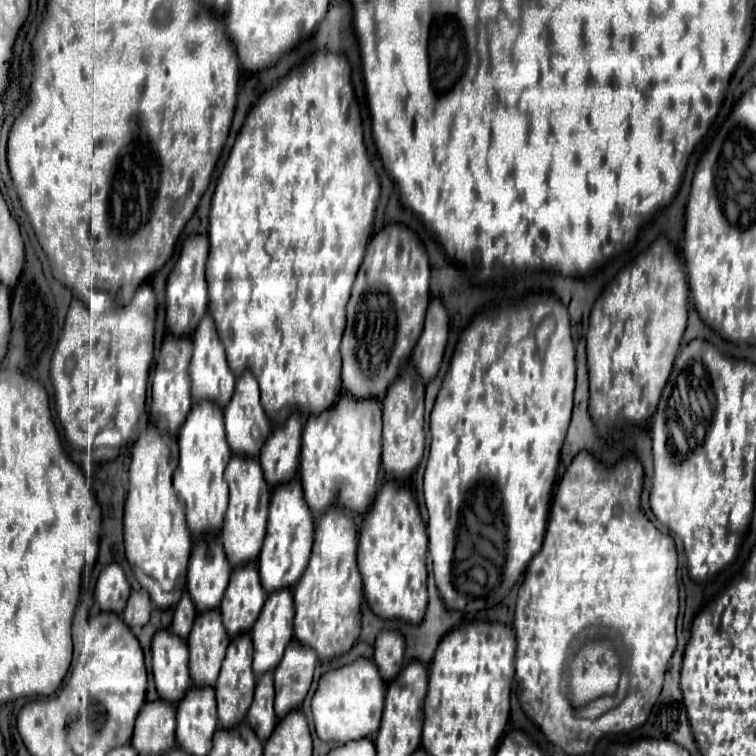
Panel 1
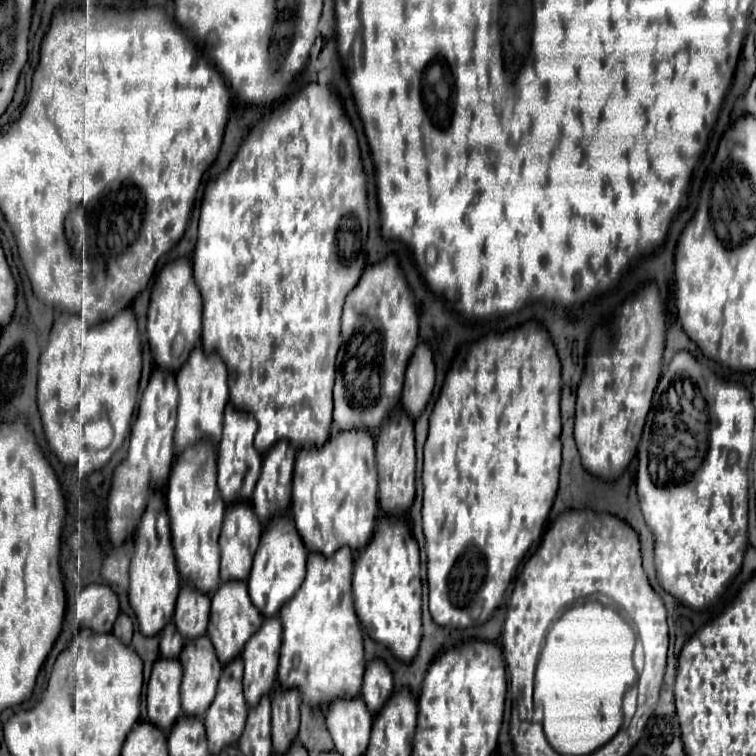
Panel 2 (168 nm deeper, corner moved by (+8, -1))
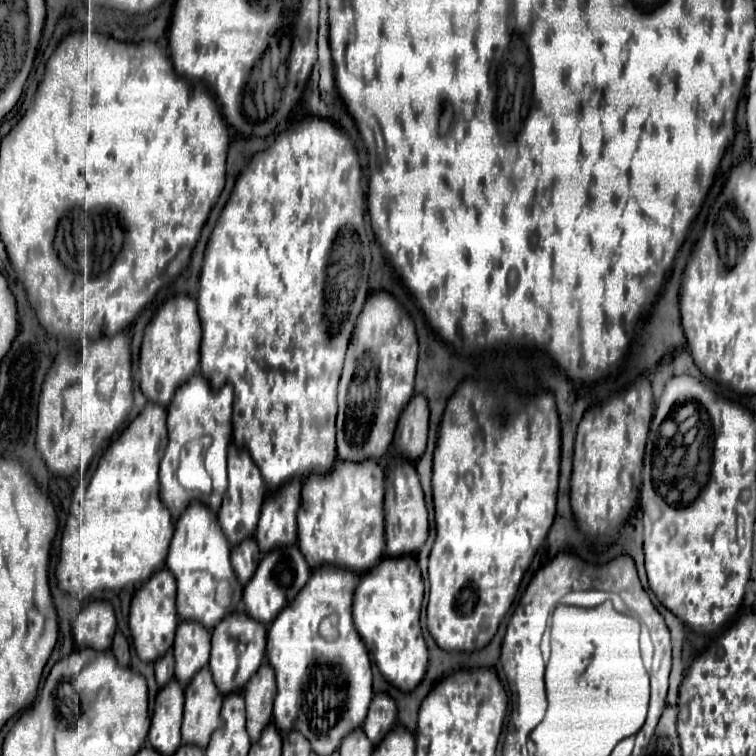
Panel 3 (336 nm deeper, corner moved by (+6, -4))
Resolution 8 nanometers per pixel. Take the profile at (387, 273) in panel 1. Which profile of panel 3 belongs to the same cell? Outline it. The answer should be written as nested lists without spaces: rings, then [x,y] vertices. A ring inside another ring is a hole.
[[[373,292],[357,318],[339,382],[337,456],[341,460],[381,458],[389,450],[397,418],[413,396],[417,350],[417,332],[407,310],[389,292]]]

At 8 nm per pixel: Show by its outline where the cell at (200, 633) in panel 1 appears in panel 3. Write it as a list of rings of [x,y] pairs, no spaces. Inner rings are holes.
[[[203,666],[185,688],[185,714],[181,726],[185,744],[201,748],[209,744],[209,738],[217,728],[221,702],[223,694],[217,690],[209,666]]]

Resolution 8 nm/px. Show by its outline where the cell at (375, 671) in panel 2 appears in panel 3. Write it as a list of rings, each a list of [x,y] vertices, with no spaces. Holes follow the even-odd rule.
[[[377,692],[371,700],[369,706],[369,714],[363,722],[363,730],[369,736],[369,740],[373,744],[381,742],[381,738],[395,726],[397,722],[397,706],[395,700],[385,694],[385,692]]]

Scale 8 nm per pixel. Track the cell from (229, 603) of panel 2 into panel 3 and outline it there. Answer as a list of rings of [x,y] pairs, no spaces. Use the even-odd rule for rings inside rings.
[[[245,612],[227,614],[213,628],[209,668],[211,668],[213,680],[215,680],[217,688],[221,690],[221,694],[241,690],[247,684],[247,680],[257,672],[257,668],[263,664],[263,658],[265,658],[265,630],[267,630],[267,626],[263,622],[257,622],[257,620],[249,618],[249,614],[245,614]]]

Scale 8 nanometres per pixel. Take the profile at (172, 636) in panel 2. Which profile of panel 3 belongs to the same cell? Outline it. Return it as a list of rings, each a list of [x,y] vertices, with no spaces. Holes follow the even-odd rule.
[[[169,650],[165,656],[161,656],[157,662],[155,662],[155,678],[157,678],[157,684],[159,688],[165,686],[165,682],[169,682],[175,674],[175,658],[173,658],[173,652]]]

